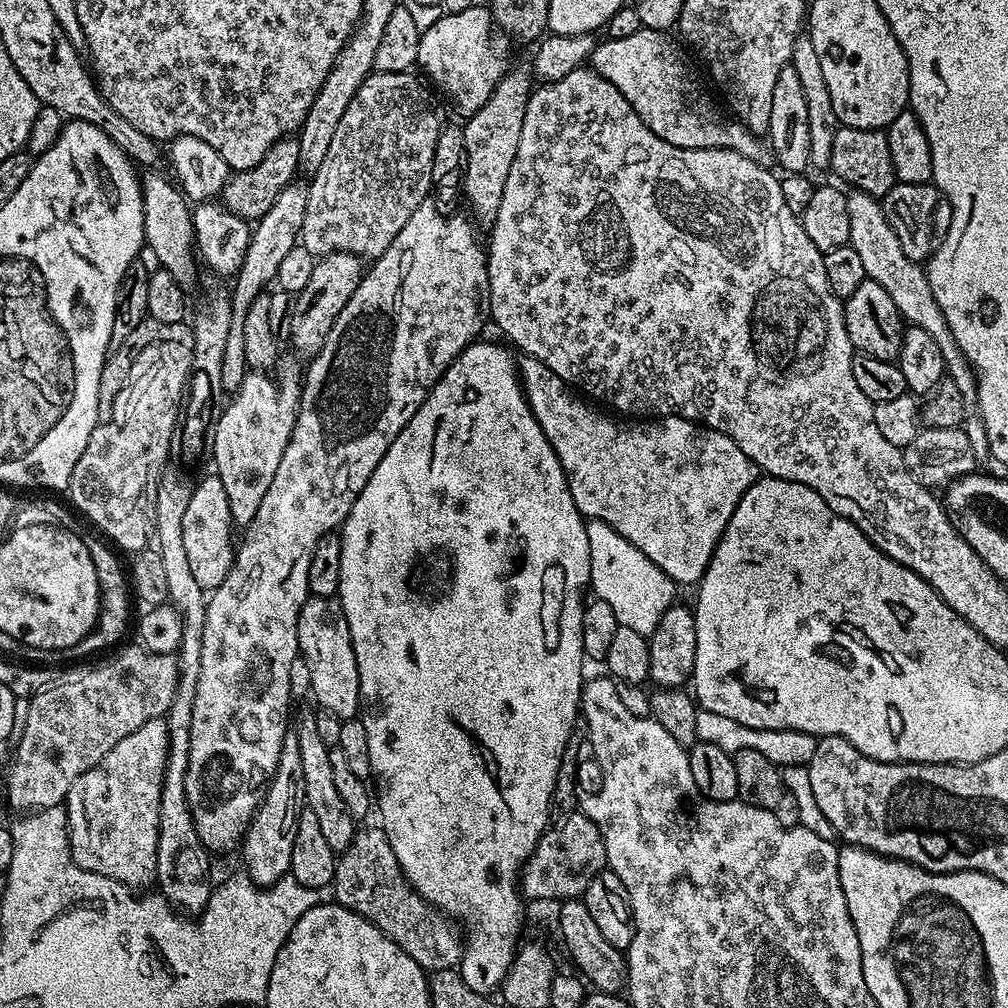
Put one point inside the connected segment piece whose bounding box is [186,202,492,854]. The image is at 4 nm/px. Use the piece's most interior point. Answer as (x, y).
(418, 306)

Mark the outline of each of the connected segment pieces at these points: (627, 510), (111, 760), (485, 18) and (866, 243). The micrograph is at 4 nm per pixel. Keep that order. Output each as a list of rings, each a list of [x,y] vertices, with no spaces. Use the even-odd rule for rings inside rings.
[[[527,354],[521,356],[522,358],[519,357],[518,360],[518,375],[524,389],[524,396],[528,400],[528,405],[534,414],[534,418],[542,426],[542,430],[546,434],[546,438],[550,442],[550,446],[566,474],[568,489],[574,498],[574,506],[578,506],[580,515],[588,520],[606,522],[606,526],[610,526],[618,534],[622,534],[622,538],[626,538],[626,542],[638,546],[638,550],[642,550],[642,554],[646,554],[646,558],[650,558],[650,562],[658,565],[677,585],[699,585],[701,578],[704,577],[704,571],[708,569],[710,558],[718,546],[720,535],[726,530],[726,526],[730,522],[738,502],[742,502],[742,494],[746,494],[746,490],[750,490],[750,486],[758,478],[758,469],[753,460],[746,458],[746,454],[742,454],[738,450],[738,446],[726,434],[709,428],[703,423],[687,420],[681,416],[618,418],[620,420],[615,420],[614,417],[607,416],[606,413],[599,412],[596,408],[591,408],[590,405],[592,404],[583,395],[573,391],[566,381],[563,381],[558,374],[554,374],[549,366],[544,365],[538,358]]]
[[[167,719],[142,722],[138,730],[126,734],[102,762],[86,770],[70,786],[66,797],[68,845],[74,862],[82,870],[109,876],[133,890],[148,890],[155,885],[158,802],[167,757]]]
[[[473,6],[461,12],[443,14],[428,30],[420,33],[416,64],[464,114],[477,112],[494,94],[494,86],[504,76],[506,65],[498,53],[492,52],[488,39],[494,31],[492,15],[487,7]]]
[[[851,191],[847,198],[847,209],[850,219],[850,240],[852,248],[861,257],[862,266],[866,269],[866,278],[878,282],[885,287],[900,316],[911,326],[926,330],[938,345],[942,353],[945,375],[954,382],[954,386],[961,392],[964,433],[973,447],[974,458],[978,464],[984,464],[991,459],[989,439],[986,438],[986,426],[982,419],[982,412],[978,406],[978,388],[976,373],[966,358],[964,352],[954,339],[950,326],[941,312],[941,307],[934,299],[930,287],[927,271],[915,260],[907,259],[899,245],[898,236],[890,227],[886,219],[883,203],[877,198],[864,192]]]

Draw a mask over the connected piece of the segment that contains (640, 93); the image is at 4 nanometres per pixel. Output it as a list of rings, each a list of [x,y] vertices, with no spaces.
[[[641,26],[638,34],[626,38],[604,38],[592,52],[590,67],[610,86],[614,86],[630,102],[630,106],[670,146],[679,148],[729,148],[744,152],[743,131],[736,132],[735,119],[712,112],[712,104],[700,89],[700,80],[680,53],[681,45],[671,40],[667,31]]]

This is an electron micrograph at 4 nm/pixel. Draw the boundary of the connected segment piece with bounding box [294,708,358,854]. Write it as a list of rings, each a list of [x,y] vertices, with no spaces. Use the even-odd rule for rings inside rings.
[[[302,709],[300,717],[294,720],[294,731],[298,738],[298,755],[302,758],[304,804],[310,810],[314,810],[326,843],[330,845],[330,850],[339,854],[346,850],[346,846],[350,846],[350,842],[356,836],[357,817],[352,816],[350,810],[346,810],[346,805],[343,804],[342,797],[338,795],[338,790],[334,786],[334,769],[330,767],[330,749],[318,735],[316,712],[313,709]]]

